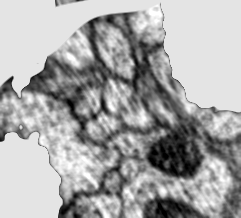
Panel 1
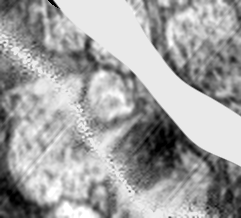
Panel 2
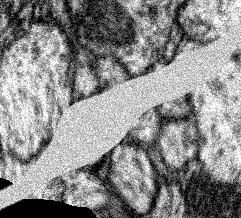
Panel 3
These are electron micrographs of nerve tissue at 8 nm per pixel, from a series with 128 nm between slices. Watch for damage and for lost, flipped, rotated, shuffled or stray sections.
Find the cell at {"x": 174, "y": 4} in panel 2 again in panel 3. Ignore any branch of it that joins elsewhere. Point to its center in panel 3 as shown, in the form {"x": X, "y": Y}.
{"x": 83, "y": 185}

